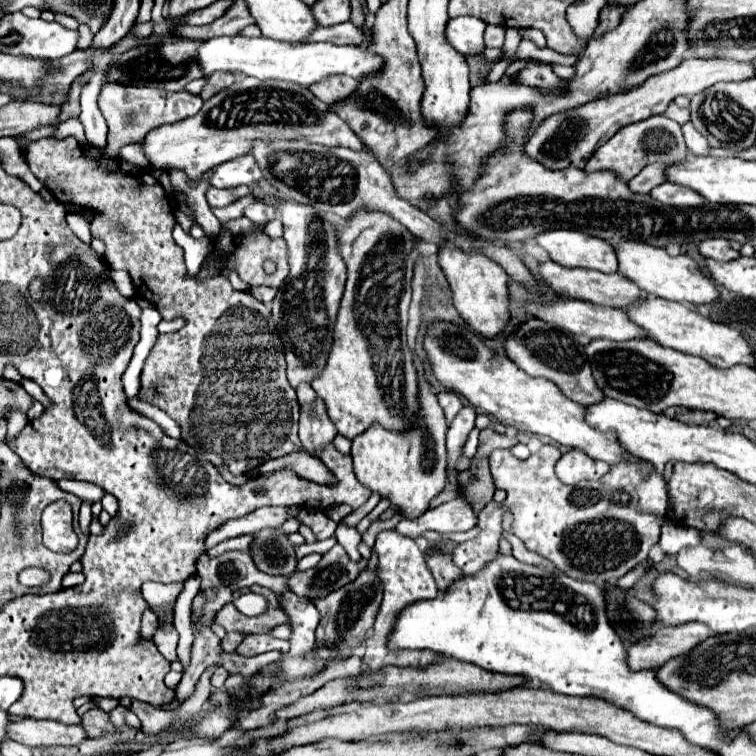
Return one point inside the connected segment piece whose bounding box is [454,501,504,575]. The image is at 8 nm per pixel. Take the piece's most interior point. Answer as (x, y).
(471, 555)

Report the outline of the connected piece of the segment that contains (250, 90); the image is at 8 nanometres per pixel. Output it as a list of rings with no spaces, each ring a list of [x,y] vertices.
[[[244,77],[204,101],[204,107],[198,115],[150,131],[144,139],[144,153],[154,167],[180,169],[192,181],[198,181],[208,169],[252,153],[252,143],[256,139],[266,143],[278,139],[304,139],[324,147],[350,147],[354,151],[368,151],[350,125],[342,121],[326,103],[316,99],[306,87],[288,81],[262,83],[254,77]]]

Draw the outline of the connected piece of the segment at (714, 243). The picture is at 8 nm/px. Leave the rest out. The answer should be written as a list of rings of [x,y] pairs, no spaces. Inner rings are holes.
[[[720,237],[706,239],[704,243],[698,245],[698,249],[700,249],[700,253],[704,257],[714,259],[714,261],[732,261],[732,259],[738,259],[740,257],[740,253],[730,247],[730,241],[720,239]]]

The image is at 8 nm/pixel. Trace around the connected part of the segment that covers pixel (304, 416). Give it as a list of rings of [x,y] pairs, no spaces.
[[[316,397],[312,405],[304,405],[300,409],[300,441],[308,453],[320,451],[320,447],[330,443],[336,433],[338,431],[330,421],[326,405],[320,397]]]

